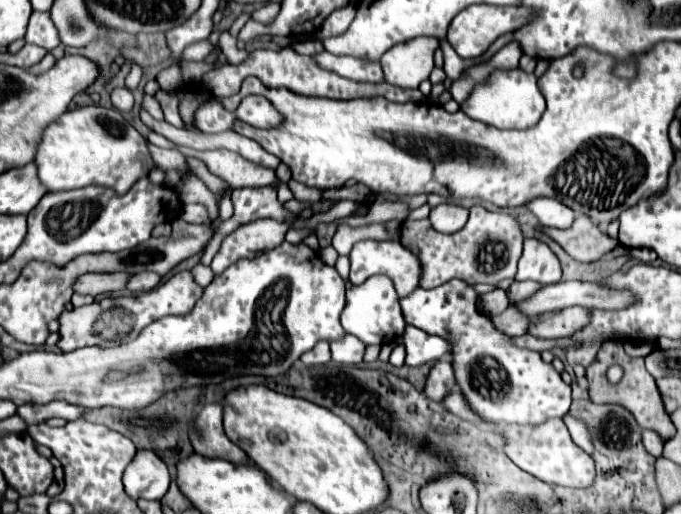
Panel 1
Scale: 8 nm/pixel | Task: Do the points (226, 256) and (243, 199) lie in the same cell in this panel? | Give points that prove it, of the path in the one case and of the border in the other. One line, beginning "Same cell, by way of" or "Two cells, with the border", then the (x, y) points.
Two cells, with the border (211, 266), (216, 253), (220, 250), (222, 241), (230, 233), (236, 231), (238, 227), (265, 218), (278, 221), (294, 220), (297, 218)

